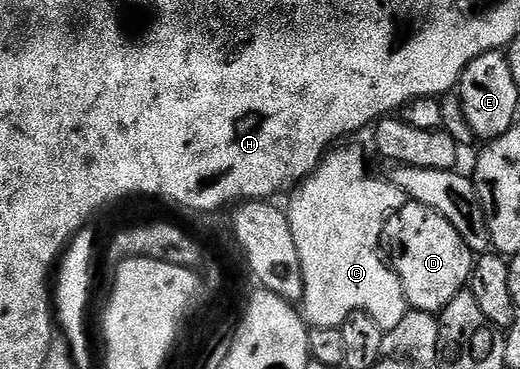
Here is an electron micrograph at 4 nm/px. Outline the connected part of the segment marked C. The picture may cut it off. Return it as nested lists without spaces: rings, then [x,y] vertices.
[[[353,145],[346,149],[336,149],[326,153],[317,170],[288,194],[287,216],[291,236],[295,239],[295,251],[299,251],[299,263],[303,267],[305,324],[315,329],[340,329],[348,317],[355,313],[366,313],[375,319],[375,323],[379,323],[383,331],[388,331],[399,327],[403,315],[411,308],[399,275],[383,256],[385,222],[389,220],[390,213],[398,213],[405,206],[407,198],[392,181],[384,176],[372,177],[369,174],[363,150],[356,149]]]

